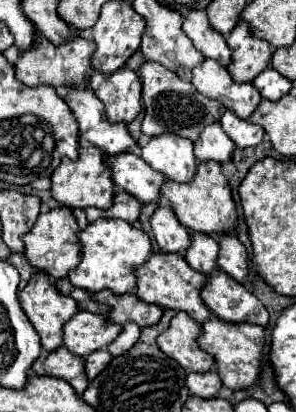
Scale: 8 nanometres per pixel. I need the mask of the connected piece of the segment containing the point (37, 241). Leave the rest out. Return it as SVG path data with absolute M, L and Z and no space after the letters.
M59 206L49 212L39 214L35 226L23 236L25 242L25 258L39 272L47 272L51 278L65 278L69 270L73 270L81 262L81 246L77 240L79 226L69 208Z

